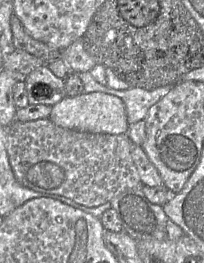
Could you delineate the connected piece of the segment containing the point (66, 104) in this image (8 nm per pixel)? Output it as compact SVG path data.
M101 92L82 93L74 97L66 96L52 107L48 119L65 129L95 134L127 134L129 129L127 113L122 100Z

